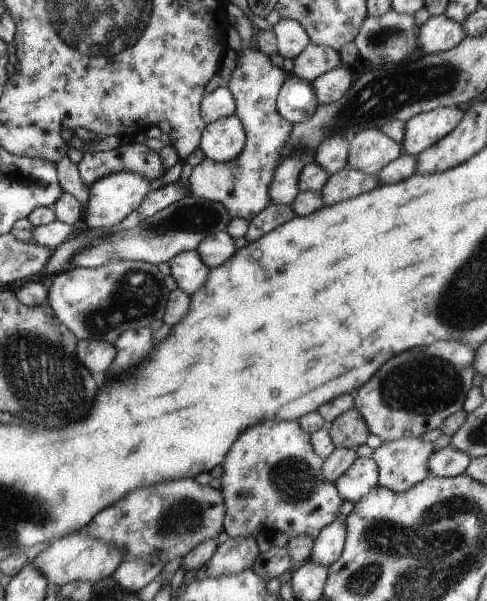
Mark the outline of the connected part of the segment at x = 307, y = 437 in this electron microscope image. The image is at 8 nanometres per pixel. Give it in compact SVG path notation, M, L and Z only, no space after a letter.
M264 420L259 424L254 424L254 426L248 426L246 430L242 430L241 434L238 434L236 442L232 444L230 452L226 454L223 467L224 474L220 479L222 483L222 495L224 498L224 503L226 506L226 515L224 518L224 528L228 537L257 537L258 534L264 533L267 536L272 536L275 533L282 532L288 537L294 537L298 534L308 534L312 538L316 539L316 536L320 534L324 526L328 526L330 522L334 522L340 514L340 506L345 502L340 498L338 490L336 490L335 484L330 484L330 482L324 482L322 478L322 462L324 459L316 455L311 444L311 435L302 429L302 426L294 420Z

